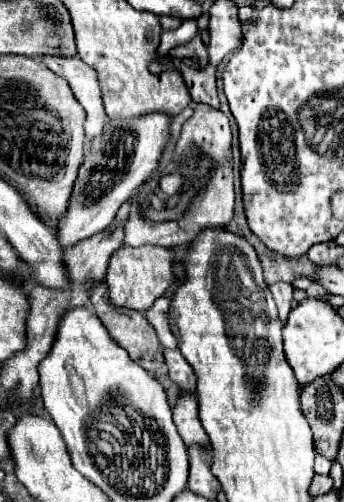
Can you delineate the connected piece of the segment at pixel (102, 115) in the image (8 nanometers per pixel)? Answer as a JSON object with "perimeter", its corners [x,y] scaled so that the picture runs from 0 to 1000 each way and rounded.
{"perimeter":[[[125,114],[125,122],[154,145],[166,145],[172,153],[183,153],[201,165],[218,197],[235,205],[235,213],[253,225],[247,269],[259,281],[276,277],[299,261],[299,249],[311,245],[311,225],[299,213],[282,145],[259,129],[241,129],[241,122],[230,122],[230,114],[212,114],[212,118]]]}

